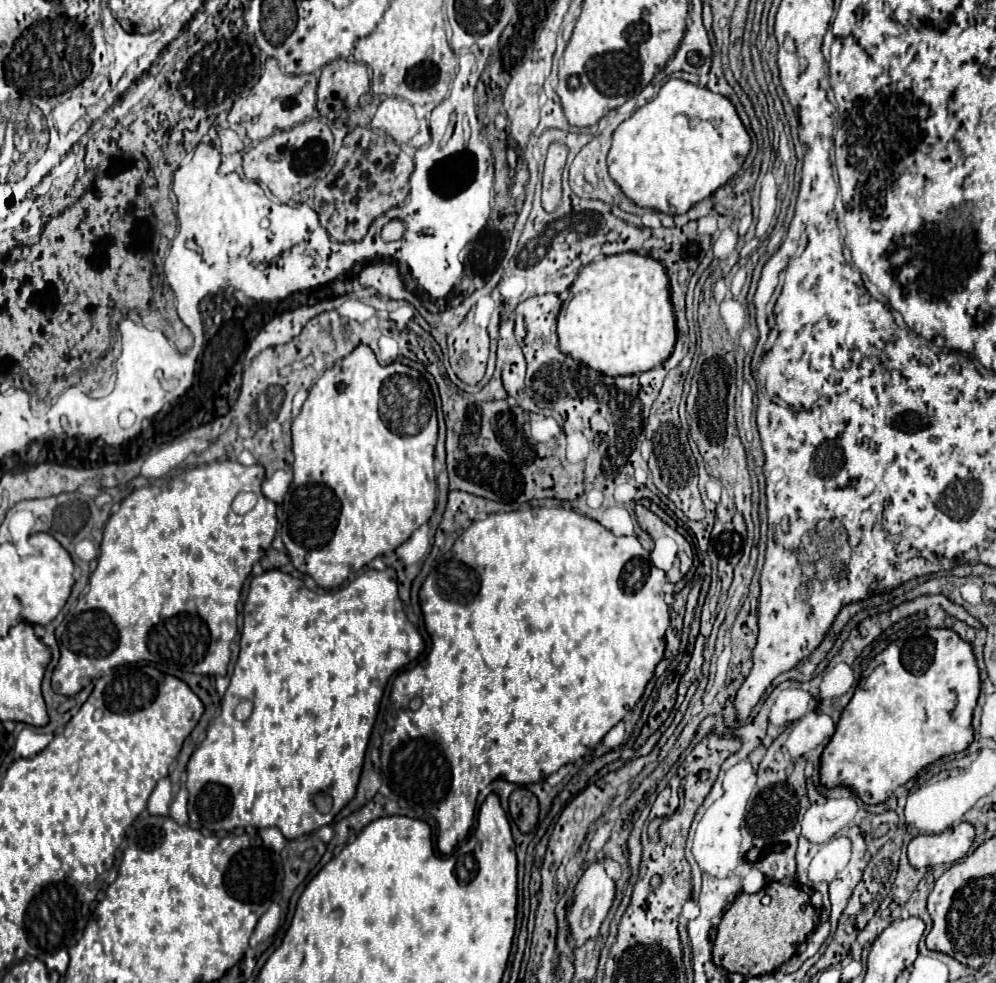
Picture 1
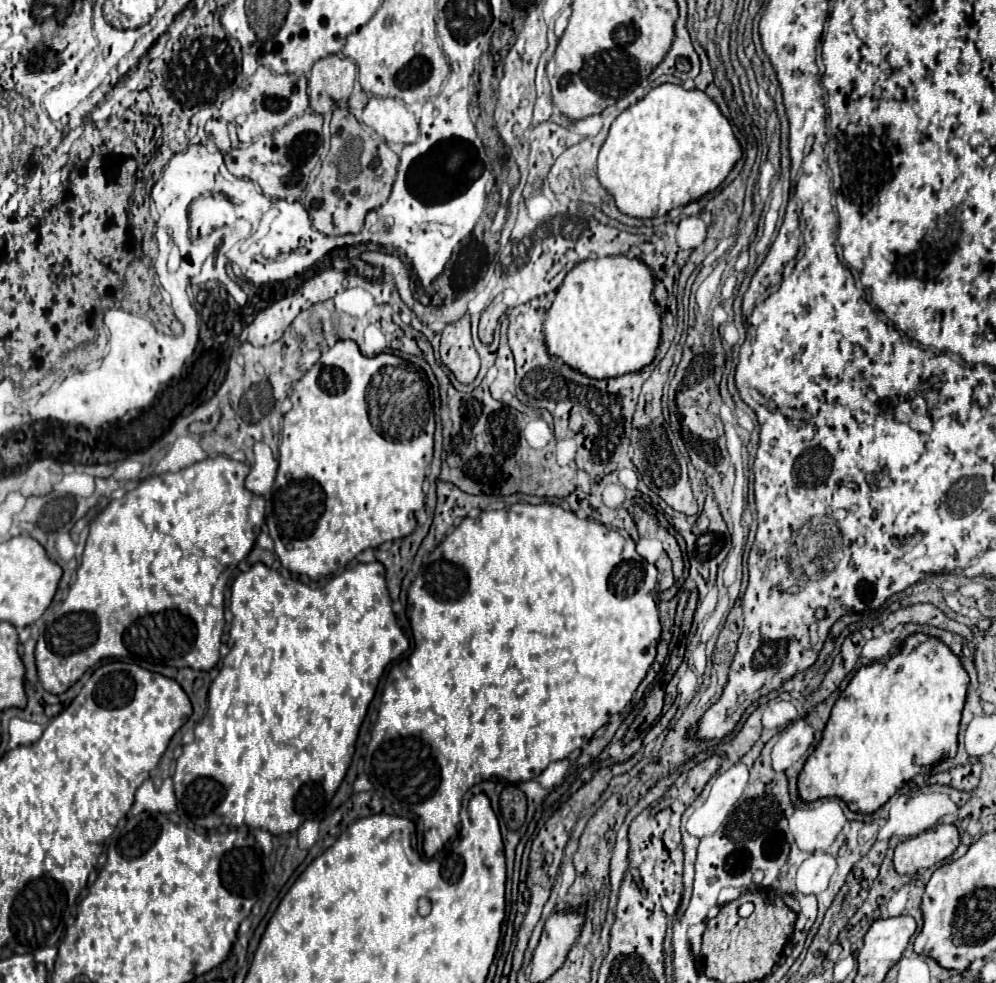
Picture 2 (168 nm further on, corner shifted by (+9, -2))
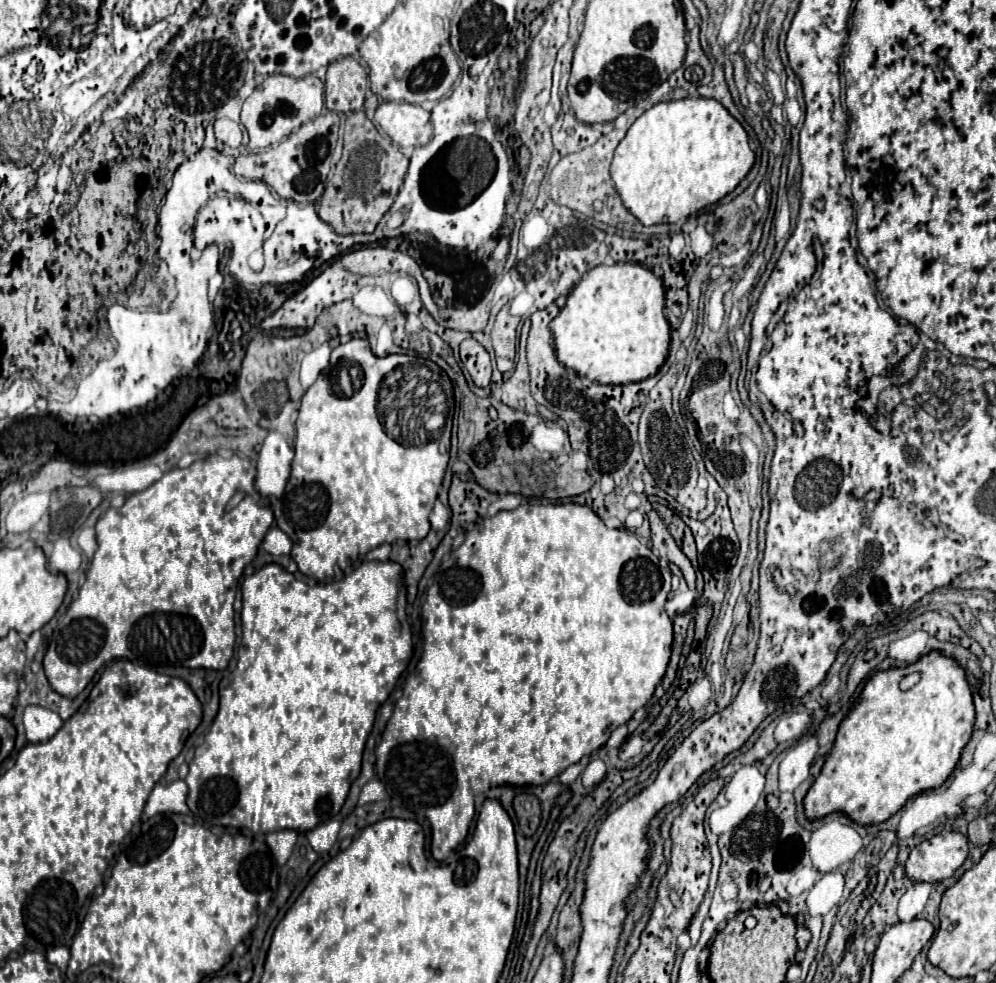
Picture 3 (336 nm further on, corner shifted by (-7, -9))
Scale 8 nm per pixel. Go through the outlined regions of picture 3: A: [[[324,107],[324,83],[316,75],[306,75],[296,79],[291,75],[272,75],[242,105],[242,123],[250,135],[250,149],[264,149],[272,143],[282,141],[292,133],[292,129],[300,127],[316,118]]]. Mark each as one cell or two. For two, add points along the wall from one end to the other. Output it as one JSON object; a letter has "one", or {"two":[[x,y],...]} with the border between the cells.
{"A":"one"}

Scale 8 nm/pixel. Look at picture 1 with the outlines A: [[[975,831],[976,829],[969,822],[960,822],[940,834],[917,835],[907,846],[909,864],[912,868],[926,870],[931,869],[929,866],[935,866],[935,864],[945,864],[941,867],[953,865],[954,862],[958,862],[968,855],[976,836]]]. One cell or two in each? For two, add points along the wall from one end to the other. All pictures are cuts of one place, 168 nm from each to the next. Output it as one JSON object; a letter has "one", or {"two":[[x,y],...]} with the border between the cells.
{"A":"one"}

